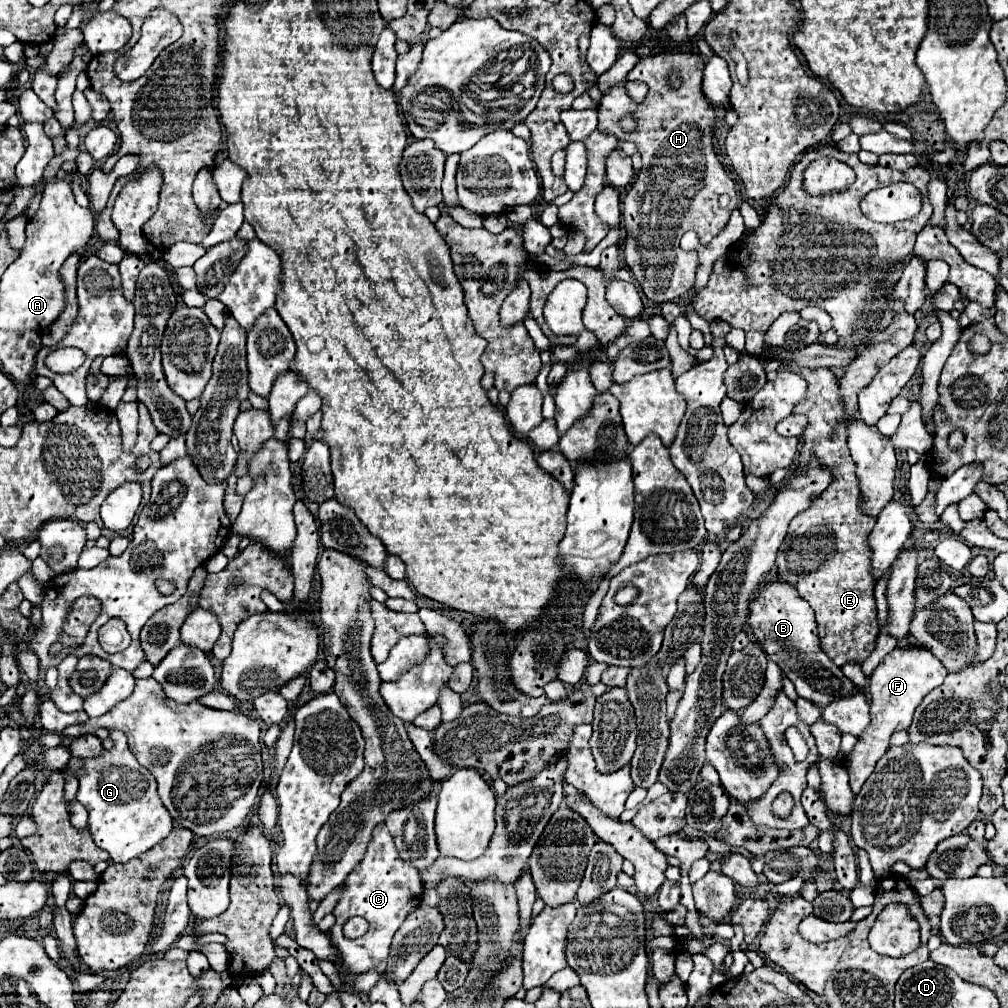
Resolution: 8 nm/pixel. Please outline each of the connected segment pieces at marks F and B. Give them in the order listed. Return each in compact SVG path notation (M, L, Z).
M922 646L894 648L890 654L884 656L884 660L870 676L870 726L866 728L866 732L862 732L862 736L858 736L852 752L842 760L850 774L850 788L854 794L860 792L866 778L874 772L880 756L888 750L890 736L898 730L908 730L916 706L930 690L938 688L944 682L946 674L948 670L942 666L942 662Z
M770 580L760 588L754 602L750 602L746 628L762 644L768 658L780 664L784 676L796 686L798 696L818 706L826 706L836 698L852 694L852 690L856 688L850 680L846 680L842 670L834 666L830 658L822 652L810 604L800 598L798 592L784 580Z

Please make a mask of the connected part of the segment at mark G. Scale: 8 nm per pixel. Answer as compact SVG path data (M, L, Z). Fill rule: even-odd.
M110 730L110 740L114 742L112 750L82 760L76 772L80 780L78 802L88 810L88 830L96 846L106 850L114 862L128 862L166 838L174 820L156 792L154 776L128 750L124 732Z

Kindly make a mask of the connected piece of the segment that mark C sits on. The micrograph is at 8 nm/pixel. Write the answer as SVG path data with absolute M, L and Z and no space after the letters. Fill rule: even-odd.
M384 822L378 824L378 828L374 828L372 832L372 840L366 848L362 862L354 868L354 872L348 874L344 896L334 908L336 924L330 930L330 938L332 944L338 946L342 966L346 968L348 974L362 974L368 972L370 968L376 968L378 972L386 970L392 936L402 926L404 918L420 904L420 896L422 896L422 882L418 870L410 862L398 856L398 850L394 846L388 828L384 826ZM352 916L362 916L370 922L368 932L356 940L348 940L342 934L344 922Z

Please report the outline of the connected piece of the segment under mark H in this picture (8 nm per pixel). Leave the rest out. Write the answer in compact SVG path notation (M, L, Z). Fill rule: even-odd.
M666 52L660 56L640 58L638 64L628 72L626 80L640 80L640 82L648 84L650 92L646 96L646 102L634 104L626 96L624 82L620 82L602 94L602 100L598 104L600 132L614 134L618 140L636 142L636 146L642 154L642 170L634 178L634 184L630 186L630 190L624 198L624 208L622 208L624 226L626 226L624 260L626 260L626 266L632 270L634 278L638 280L642 292L656 304L674 302L674 300L682 298L694 286L698 254L680 250L682 234L688 230L694 230L700 238L700 244L708 244L726 226L730 212L734 208L739 208L741 204L734 181L727 172L724 172L724 168L718 162L718 156L714 154L714 148L712 148L714 110L704 100L704 94L700 88L702 70L704 70L704 58L700 54L692 54L692 52ZM676 70L682 76L682 86L678 90L672 90L668 86L668 76L670 76L670 72L676 72ZM626 114L636 116L636 130L632 130L632 132L624 132L618 124Z

